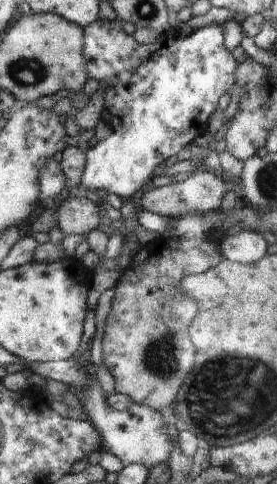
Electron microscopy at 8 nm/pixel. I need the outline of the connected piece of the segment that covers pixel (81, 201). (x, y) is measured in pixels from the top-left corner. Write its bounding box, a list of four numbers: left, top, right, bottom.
[59,194,99,236]

